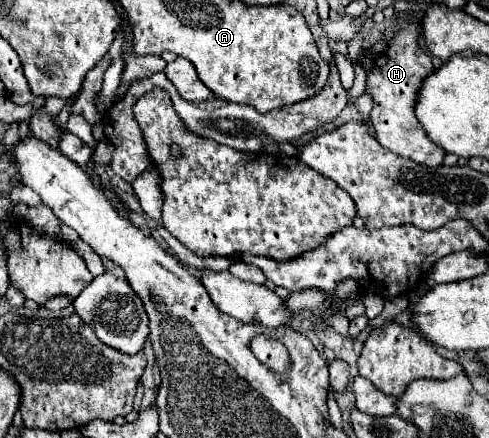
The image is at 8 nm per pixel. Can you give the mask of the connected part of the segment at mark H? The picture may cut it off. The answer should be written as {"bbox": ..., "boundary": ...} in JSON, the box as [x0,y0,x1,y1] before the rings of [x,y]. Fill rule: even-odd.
{"bbox":[365,23,445,167],"boundary":[[[405,23],[401,27],[401,31],[391,39],[385,53],[373,59],[373,67],[365,67],[367,73],[365,93],[373,97],[371,119],[377,131],[377,141],[391,153],[397,153],[401,157],[411,157],[411,161],[419,165],[439,167],[445,151],[427,139],[425,131],[421,129],[413,113],[419,85],[433,71],[431,57],[419,47],[421,33],[423,33],[421,25],[417,23]]]}

